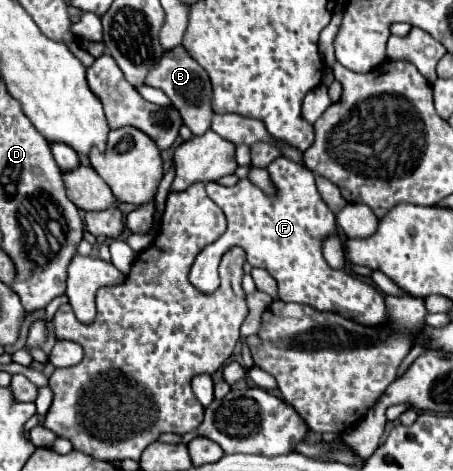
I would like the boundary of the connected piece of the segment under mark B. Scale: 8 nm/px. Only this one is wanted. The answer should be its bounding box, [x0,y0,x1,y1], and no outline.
[146,46,214,136]

